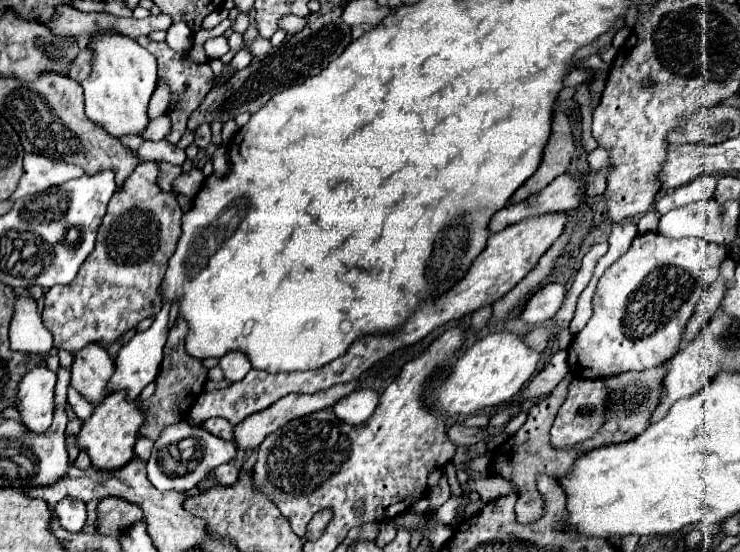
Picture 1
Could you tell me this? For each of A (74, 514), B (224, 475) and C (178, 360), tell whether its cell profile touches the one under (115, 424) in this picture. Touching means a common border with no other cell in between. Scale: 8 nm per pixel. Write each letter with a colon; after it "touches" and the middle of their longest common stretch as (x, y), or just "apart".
A: apart
B: apart
C: touches (144, 415)

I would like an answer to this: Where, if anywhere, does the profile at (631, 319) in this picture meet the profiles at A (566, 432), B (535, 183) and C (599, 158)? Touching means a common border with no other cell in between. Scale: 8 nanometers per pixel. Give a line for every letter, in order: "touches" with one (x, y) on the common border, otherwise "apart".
A: touches (589, 379)
B: apart
C: apart

